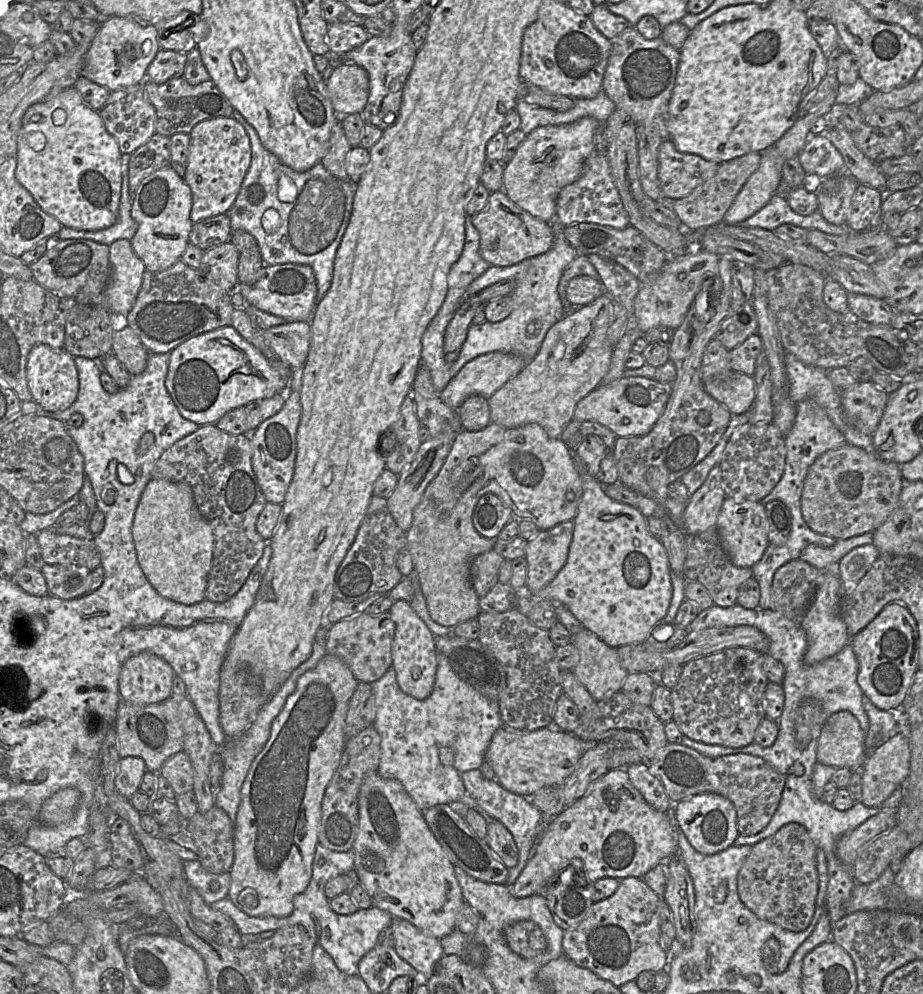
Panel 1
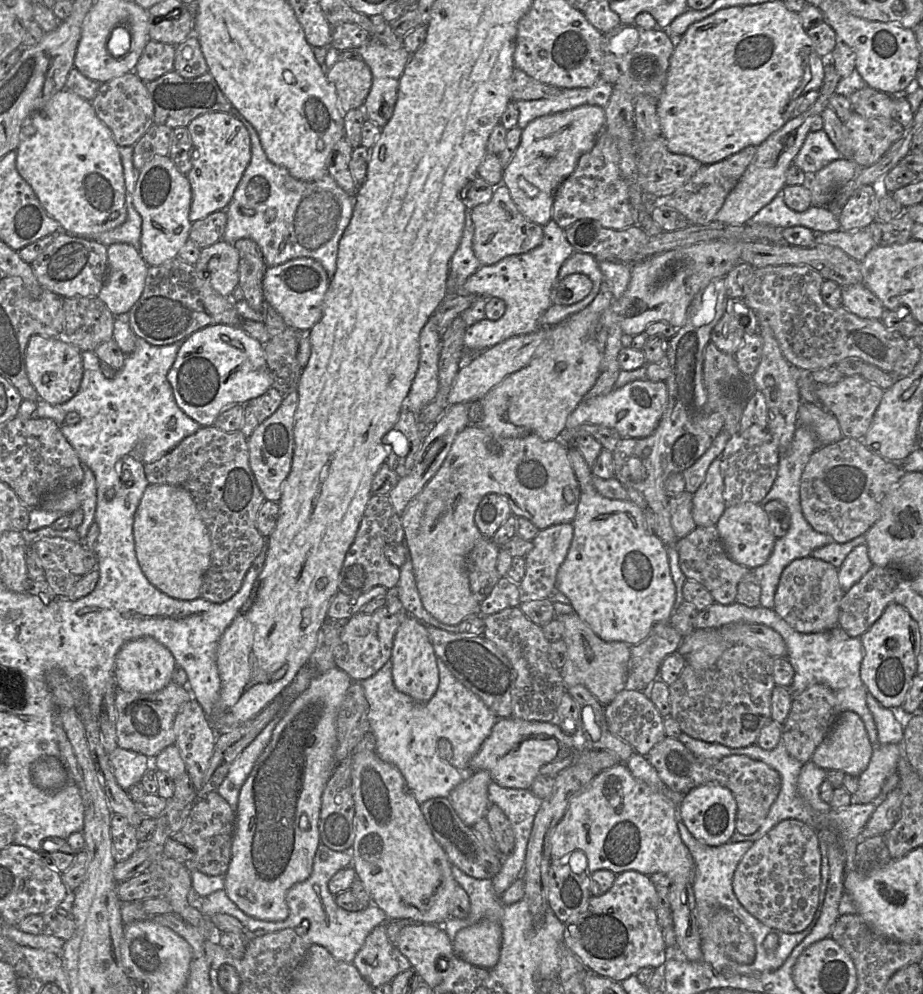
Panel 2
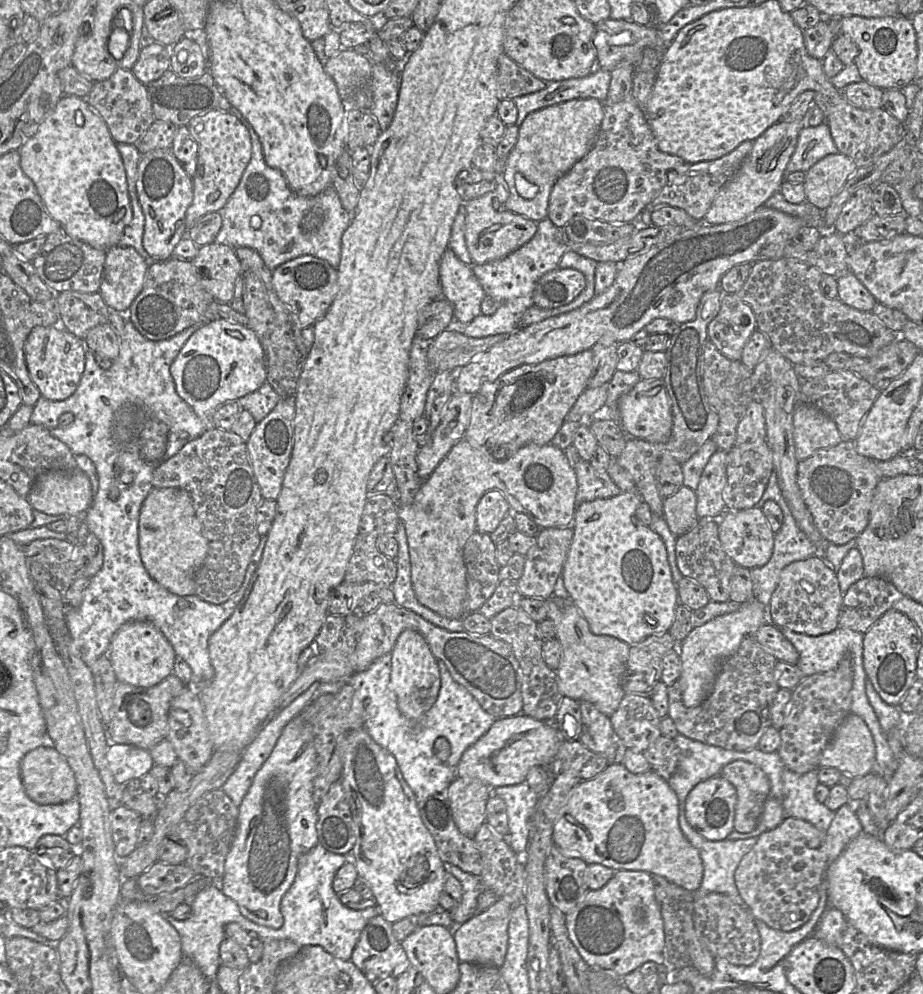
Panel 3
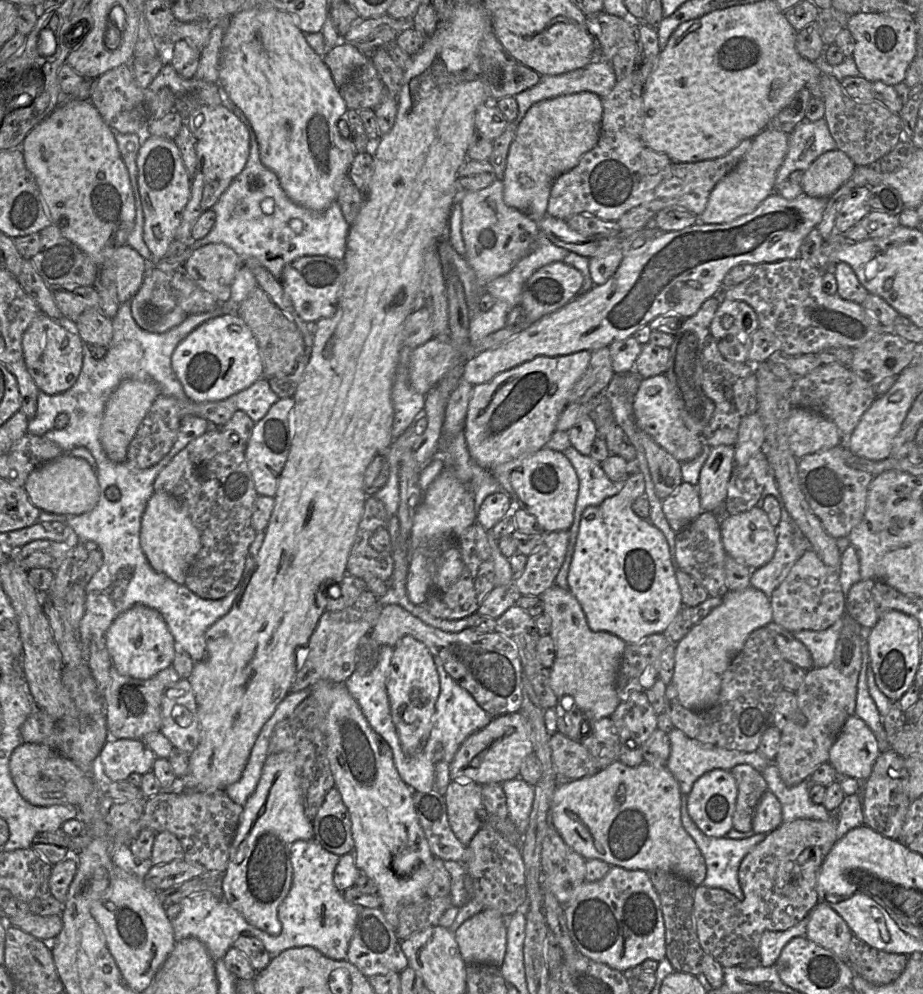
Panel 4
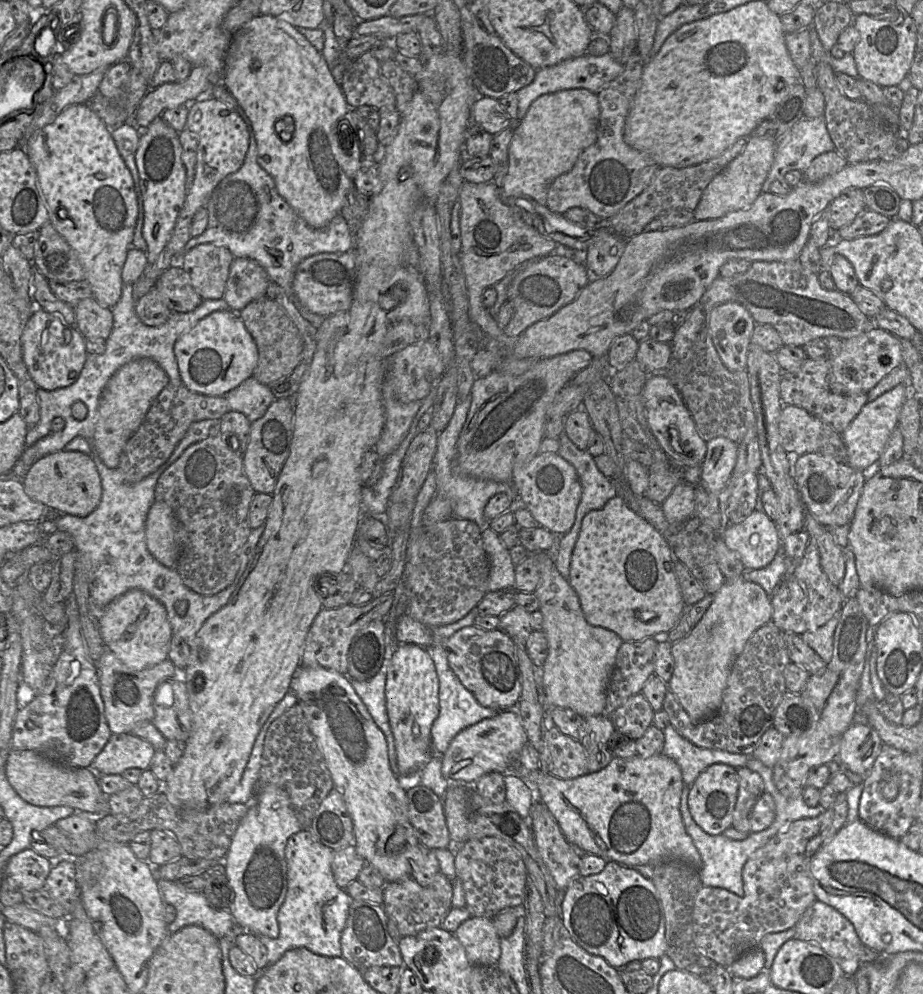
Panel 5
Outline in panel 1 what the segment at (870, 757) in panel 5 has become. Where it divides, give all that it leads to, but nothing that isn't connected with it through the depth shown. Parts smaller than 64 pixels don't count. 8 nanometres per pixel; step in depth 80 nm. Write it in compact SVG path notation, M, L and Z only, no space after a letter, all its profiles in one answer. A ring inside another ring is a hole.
M838 711L822 728L817 743L817 762L861 771L869 754L865 738L858 719L850 711Z

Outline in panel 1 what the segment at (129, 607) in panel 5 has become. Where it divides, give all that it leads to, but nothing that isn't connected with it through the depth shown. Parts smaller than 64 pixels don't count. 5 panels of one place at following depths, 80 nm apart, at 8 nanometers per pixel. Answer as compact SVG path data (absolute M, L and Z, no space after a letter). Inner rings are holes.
M141 652L122 666L118 685L120 699L138 707L163 702L172 695L174 675L163 658Z

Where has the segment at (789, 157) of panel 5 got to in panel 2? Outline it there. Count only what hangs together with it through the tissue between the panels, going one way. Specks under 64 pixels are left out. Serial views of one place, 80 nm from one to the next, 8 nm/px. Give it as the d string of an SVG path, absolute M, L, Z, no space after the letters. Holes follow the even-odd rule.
M824 129L809 132L793 164L804 173L816 173L830 162L843 158Z

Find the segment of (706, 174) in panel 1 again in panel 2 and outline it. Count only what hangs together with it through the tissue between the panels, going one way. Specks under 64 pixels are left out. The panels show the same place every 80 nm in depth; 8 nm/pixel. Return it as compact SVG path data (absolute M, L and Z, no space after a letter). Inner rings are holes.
M663 136L654 139L636 155L638 182L651 197L665 197L686 184L701 168L695 158L670 152Z

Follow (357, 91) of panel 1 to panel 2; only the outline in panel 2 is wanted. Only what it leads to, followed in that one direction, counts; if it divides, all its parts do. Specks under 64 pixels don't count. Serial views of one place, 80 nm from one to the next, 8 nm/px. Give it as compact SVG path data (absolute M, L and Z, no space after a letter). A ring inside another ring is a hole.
M361 58L337 60L335 65L328 69L327 79L336 89L338 104L343 113L351 109L362 108L372 85L372 72L370 67Z

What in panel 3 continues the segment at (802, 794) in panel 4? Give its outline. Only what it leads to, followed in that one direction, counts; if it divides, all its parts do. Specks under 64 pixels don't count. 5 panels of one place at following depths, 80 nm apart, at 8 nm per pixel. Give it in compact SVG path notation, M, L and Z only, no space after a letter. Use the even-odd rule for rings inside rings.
M785 768L782 773L782 806L786 817L805 820L827 832L835 812L816 799L815 789L819 783L817 770L800 774Z

